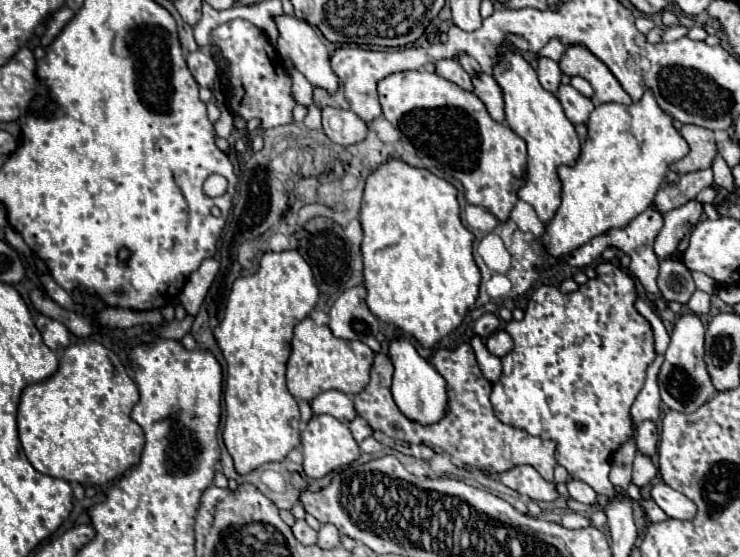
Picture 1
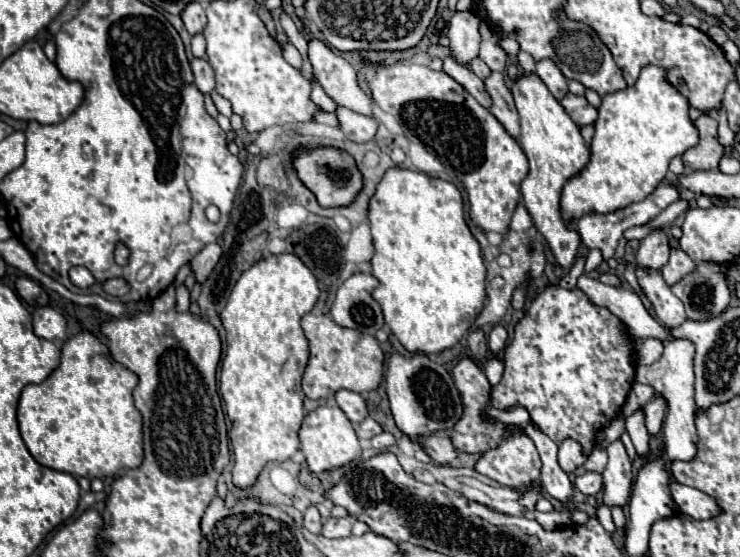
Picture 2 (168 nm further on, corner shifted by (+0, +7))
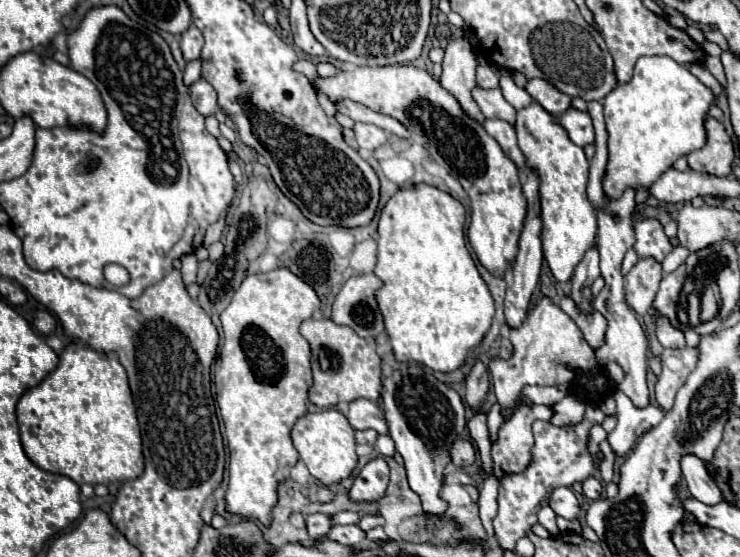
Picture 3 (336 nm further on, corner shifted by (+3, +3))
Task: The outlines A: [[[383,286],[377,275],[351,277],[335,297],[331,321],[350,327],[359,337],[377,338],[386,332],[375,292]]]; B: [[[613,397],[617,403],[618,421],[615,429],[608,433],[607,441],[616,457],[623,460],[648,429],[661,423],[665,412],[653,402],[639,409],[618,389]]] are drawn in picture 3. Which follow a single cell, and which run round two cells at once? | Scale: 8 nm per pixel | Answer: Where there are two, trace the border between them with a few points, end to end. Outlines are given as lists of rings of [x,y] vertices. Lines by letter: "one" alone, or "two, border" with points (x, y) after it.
A: one
B: one

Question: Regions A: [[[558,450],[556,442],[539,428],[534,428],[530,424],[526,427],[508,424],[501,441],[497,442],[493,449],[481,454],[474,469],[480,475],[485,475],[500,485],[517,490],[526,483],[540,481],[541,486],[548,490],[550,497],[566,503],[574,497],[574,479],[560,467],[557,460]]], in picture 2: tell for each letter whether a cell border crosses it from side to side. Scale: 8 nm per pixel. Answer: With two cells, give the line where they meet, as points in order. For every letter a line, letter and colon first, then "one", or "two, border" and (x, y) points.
A: two, border (525, 427), (524, 429), (535, 444), (540, 457), (539, 480)

